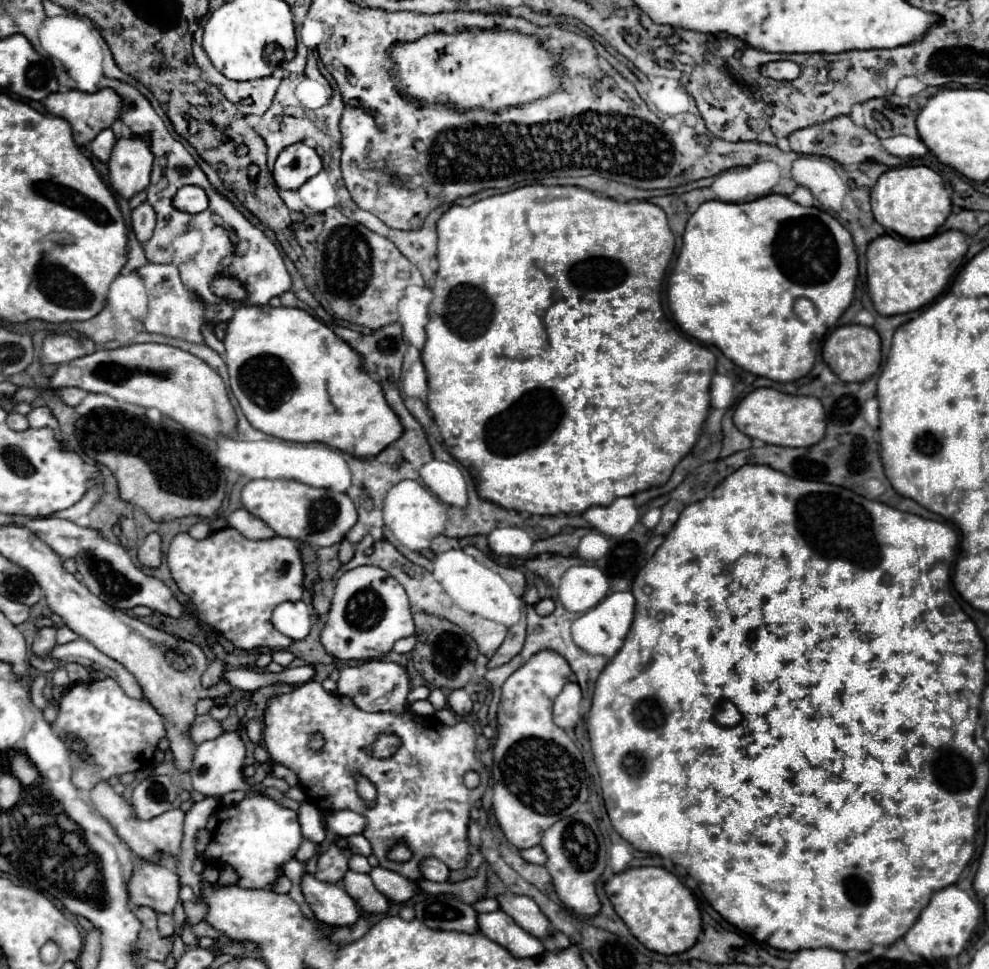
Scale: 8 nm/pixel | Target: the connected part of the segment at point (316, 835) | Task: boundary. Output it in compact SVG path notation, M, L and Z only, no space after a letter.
M303 803L299 807L299 823L301 823L301 833L305 839L313 841L313 843L323 843L325 841L325 829L321 823L321 811L311 805L311 803Z

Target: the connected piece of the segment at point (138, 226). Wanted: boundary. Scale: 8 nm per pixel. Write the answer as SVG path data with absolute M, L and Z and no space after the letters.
M141 203L139 207L133 209L133 213L131 213L131 225L133 225L133 231L135 231L135 235L137 235L137 239L141 243L145 243L153 235L155 219L157 219L155 209L149 203Z

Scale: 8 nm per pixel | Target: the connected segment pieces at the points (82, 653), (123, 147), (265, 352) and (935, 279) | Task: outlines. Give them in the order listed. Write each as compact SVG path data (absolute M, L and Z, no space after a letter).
M77 639L65 645L55 645L47 655L43 655L43 659L53 659L53 661L63 661L63 663L79 663L83 667L95 669L95 671L103 671L107 677L115 679L119 683L119 687L131 697L131 699L145 699L141 685L137 683L137 679L115 659L107 657L105 653L101 653L95 645L91 645L85 639Z
M149 135L119 137L109 159L109 179L113 189L125 199L147 189L153 159Z
M241 305L227 323L223 343L231 391L255 429L283 441L325 443L359 459L377 457L403 435L399 417L387 405L381 383L365 371L363 357L307 311L293 307Z
M945 231L923 241L897 241L891 235L873 239L867 247L867 287L879 315L917 311L941 295L957 273L967 241L961 231Z

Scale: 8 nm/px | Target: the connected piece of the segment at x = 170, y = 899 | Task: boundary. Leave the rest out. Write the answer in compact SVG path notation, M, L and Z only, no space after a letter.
M137 859L137 867L127 881L129 903L151 907L157 913L173 913L179 889L179 875L161 861Z

